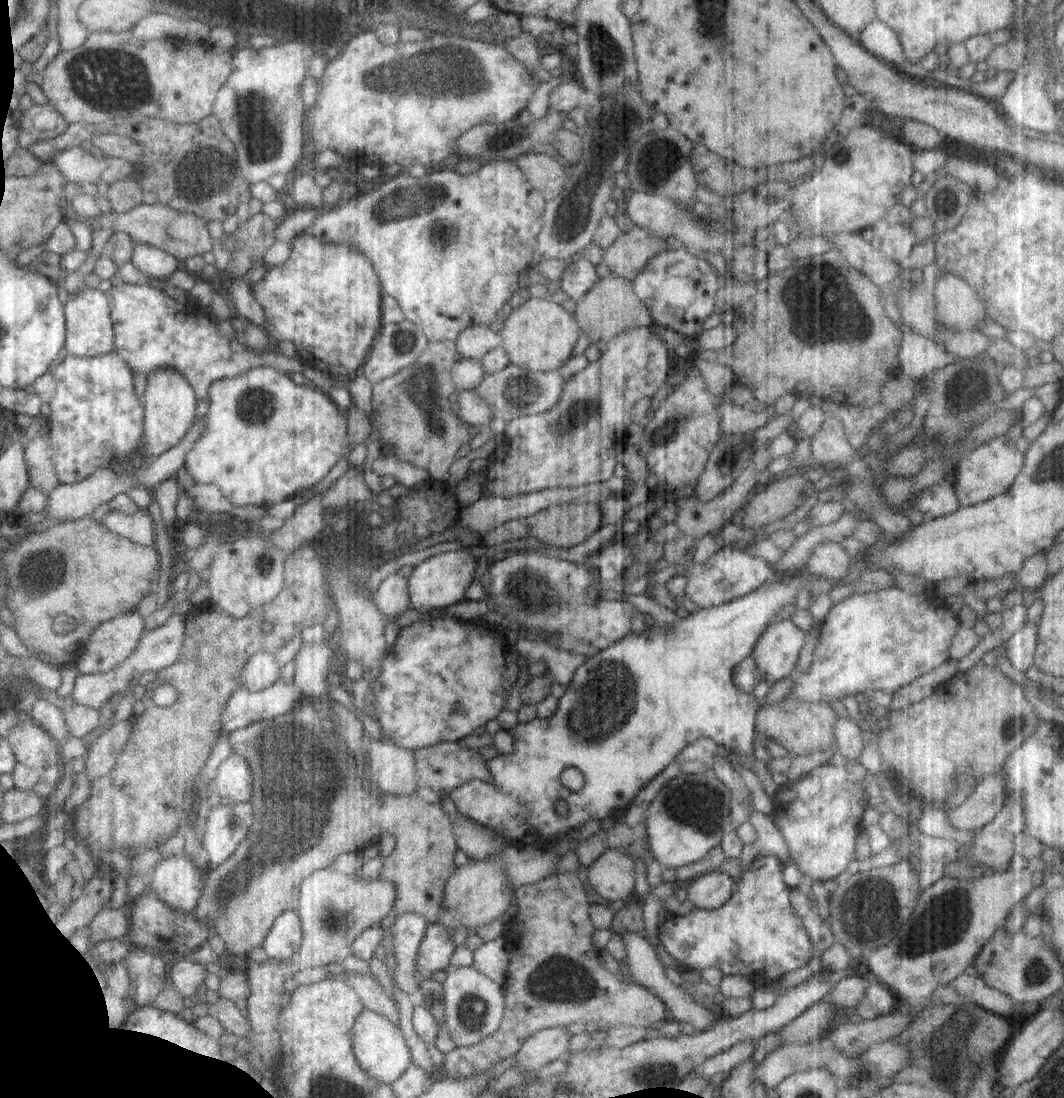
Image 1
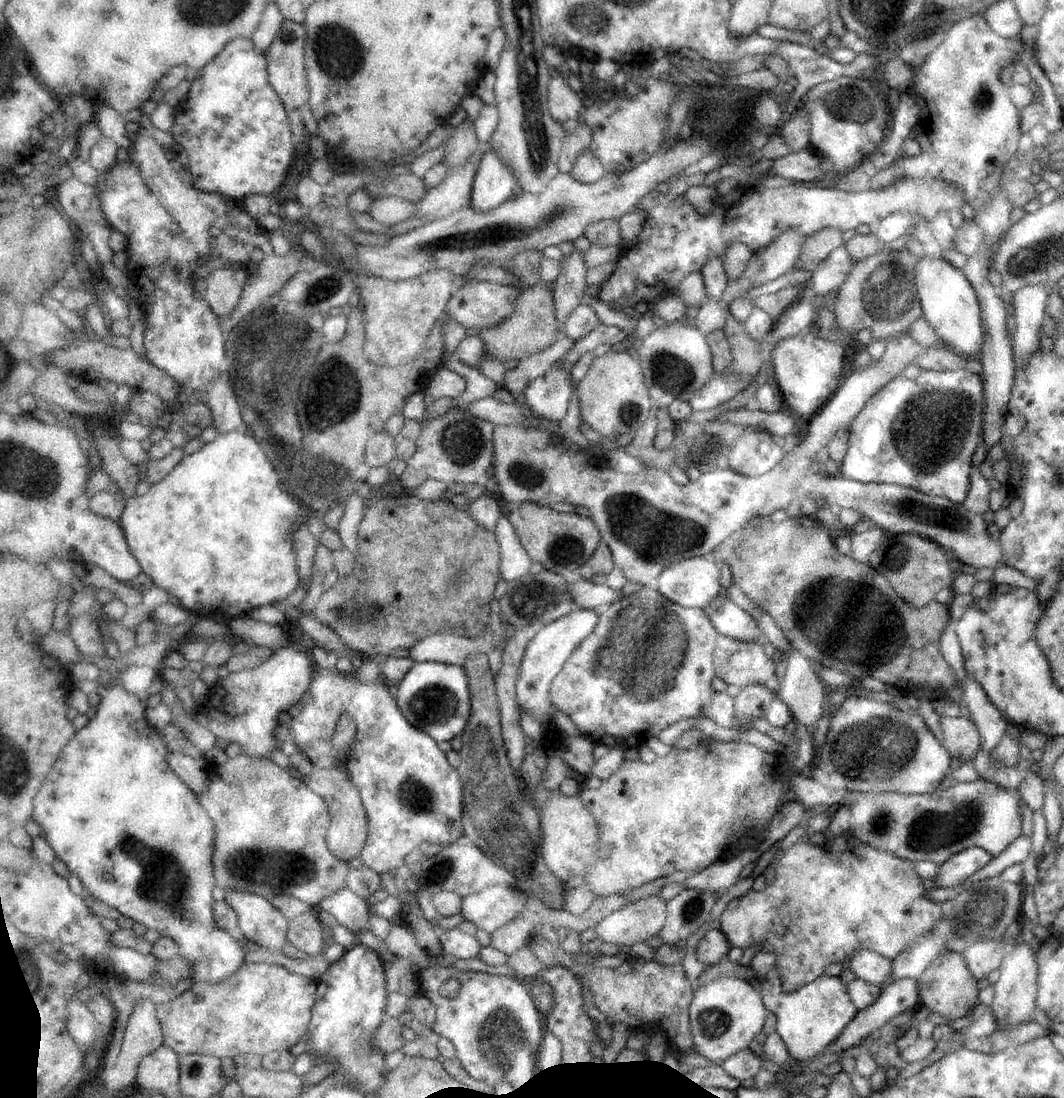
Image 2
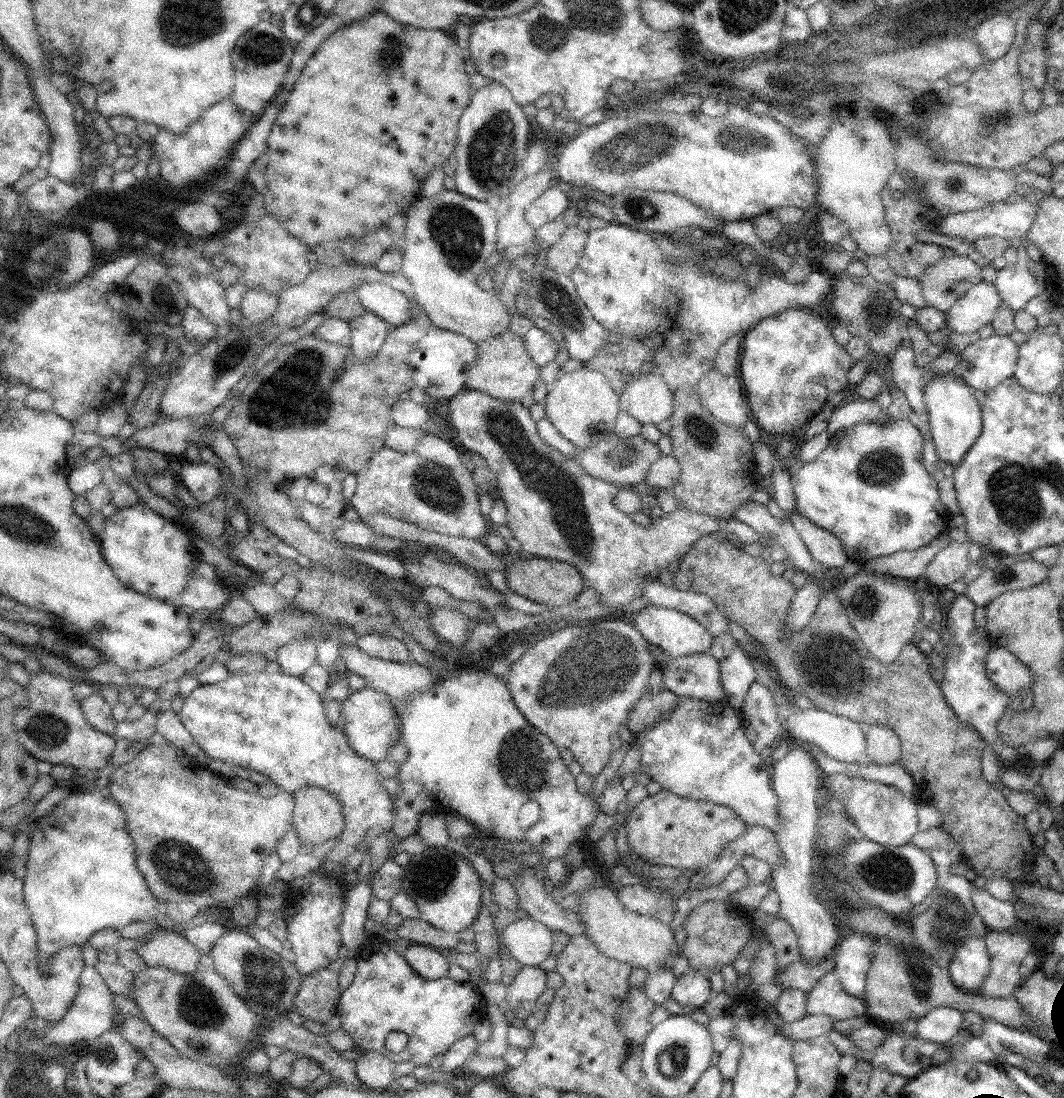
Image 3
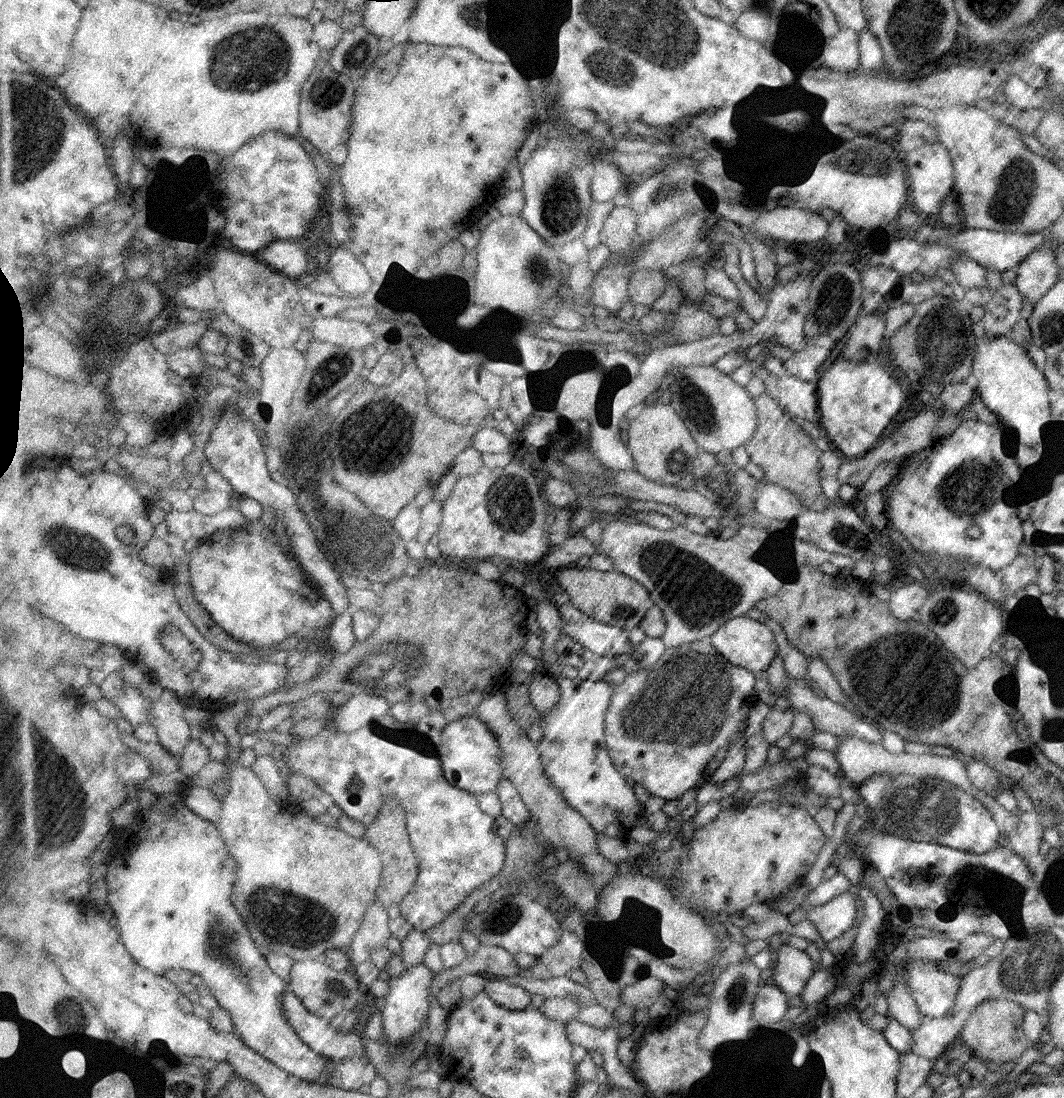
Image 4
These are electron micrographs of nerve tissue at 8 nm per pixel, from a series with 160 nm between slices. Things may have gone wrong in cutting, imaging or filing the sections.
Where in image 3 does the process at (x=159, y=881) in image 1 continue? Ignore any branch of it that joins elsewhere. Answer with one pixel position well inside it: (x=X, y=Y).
(x=969, y=968)

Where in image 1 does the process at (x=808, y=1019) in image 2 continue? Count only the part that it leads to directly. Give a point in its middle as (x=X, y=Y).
(x=378, y=1047)

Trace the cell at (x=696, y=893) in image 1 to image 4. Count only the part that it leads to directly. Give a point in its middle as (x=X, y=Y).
(x=516, y=999)

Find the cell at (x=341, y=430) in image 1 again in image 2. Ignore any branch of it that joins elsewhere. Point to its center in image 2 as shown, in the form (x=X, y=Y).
(x=919, y=432)

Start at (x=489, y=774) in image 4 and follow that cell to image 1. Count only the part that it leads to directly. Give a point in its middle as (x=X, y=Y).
(x=775, y=652)

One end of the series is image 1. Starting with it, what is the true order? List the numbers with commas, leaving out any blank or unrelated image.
1, 3, 4, 2

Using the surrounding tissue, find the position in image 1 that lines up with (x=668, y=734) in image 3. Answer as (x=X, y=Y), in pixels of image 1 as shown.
(x=462, y=671)

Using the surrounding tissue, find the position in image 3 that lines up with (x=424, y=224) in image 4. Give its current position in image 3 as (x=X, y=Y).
(x=357, y=189)

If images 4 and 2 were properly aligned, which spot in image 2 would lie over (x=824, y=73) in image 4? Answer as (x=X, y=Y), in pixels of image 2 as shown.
(x=779, y=17)

